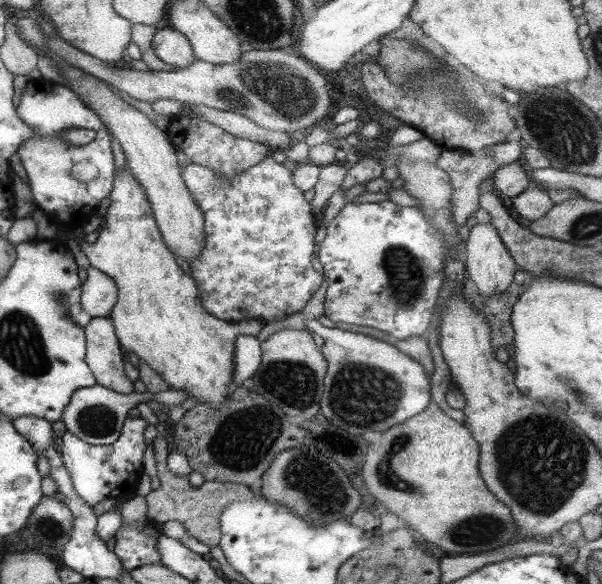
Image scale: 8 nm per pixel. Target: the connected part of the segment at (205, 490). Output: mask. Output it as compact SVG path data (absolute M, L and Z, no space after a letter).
M161 404L160 417L154 419L157 435L153 438L152 443L159 486L145 496L147 519L154 523L176 520L176 522L180 522L184 526L188 536L192 536L198 542L212 548L219 545L221 535L219 514L234 500L248 500L249 496L253 494L250 492L249 485L240 483L204 481L200 486L192 487L187 476L174 476L174 474L168 472L166 463L171 449L169 441L170 425L165 420L170 409L168 405Z

